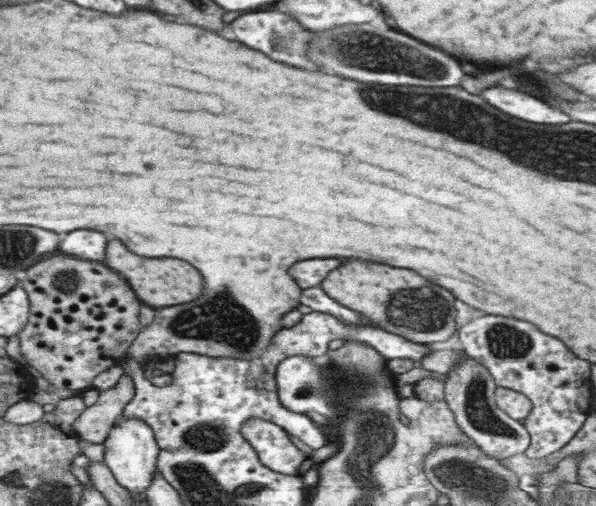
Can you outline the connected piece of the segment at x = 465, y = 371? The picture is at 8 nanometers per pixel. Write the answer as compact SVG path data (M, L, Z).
M469 355L455 364L455 368L446 376L444 400L454 411L454 418L462 431L485 454L493 459L507 460L515 454L525 453L530 448L530 431L523 421L512 419L497 405L497 386L494 376L490 374L481 362Z

